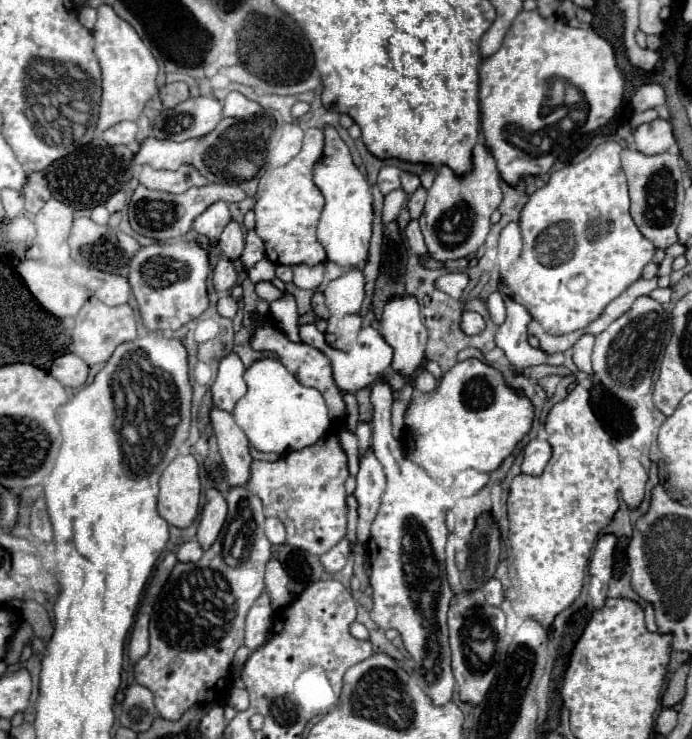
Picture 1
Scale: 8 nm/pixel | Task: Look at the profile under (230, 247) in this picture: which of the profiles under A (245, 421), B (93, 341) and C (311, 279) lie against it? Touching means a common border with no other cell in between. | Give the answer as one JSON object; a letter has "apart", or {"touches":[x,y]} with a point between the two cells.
{"A":"apart","B":"apart","C":"apart"}

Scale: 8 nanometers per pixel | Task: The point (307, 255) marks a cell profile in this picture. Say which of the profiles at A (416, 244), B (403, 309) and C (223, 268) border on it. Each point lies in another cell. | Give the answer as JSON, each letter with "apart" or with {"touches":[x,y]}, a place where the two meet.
{"A":"apart","B":"apart","C":"apart"}

